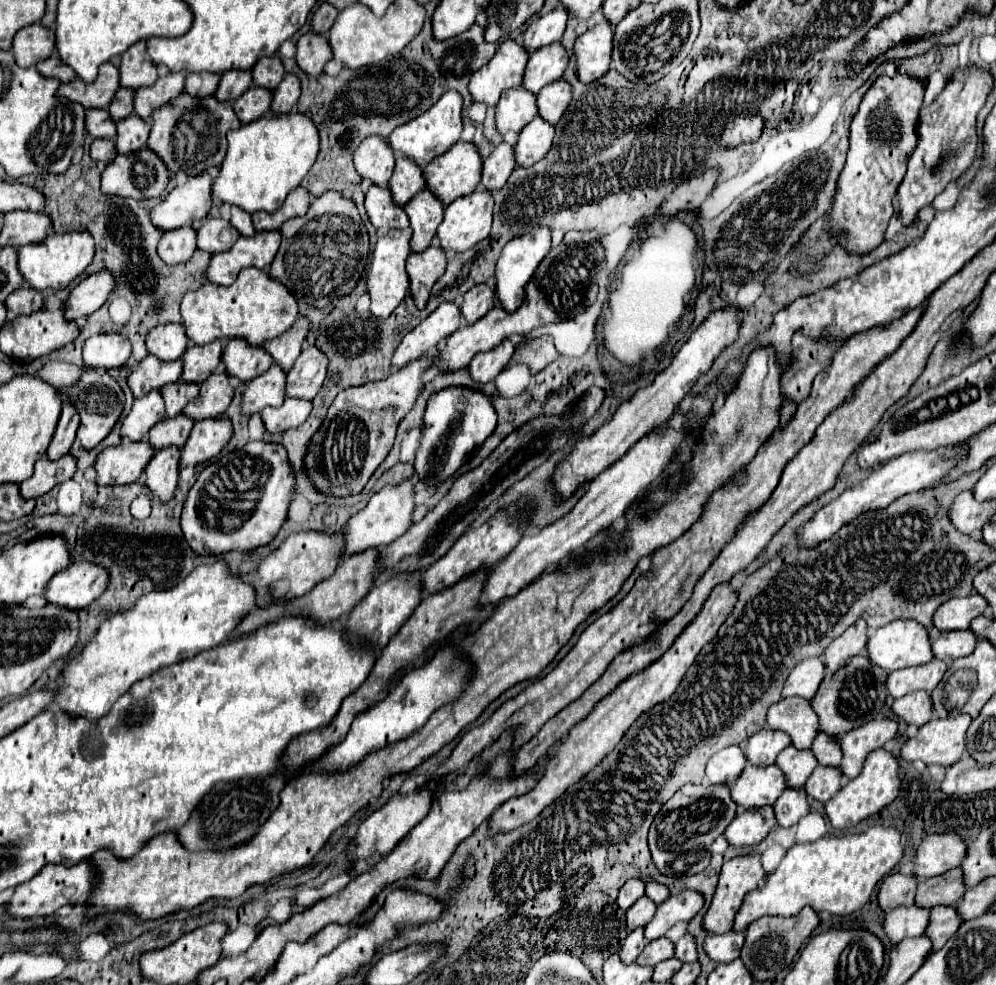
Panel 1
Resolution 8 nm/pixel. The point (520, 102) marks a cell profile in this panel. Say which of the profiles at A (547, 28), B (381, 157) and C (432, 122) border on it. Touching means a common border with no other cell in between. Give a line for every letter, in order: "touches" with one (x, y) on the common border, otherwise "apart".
A: apart
B: apart
C: apart

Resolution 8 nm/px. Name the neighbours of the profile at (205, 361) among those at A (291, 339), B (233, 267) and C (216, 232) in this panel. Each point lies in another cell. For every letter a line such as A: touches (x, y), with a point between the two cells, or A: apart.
A: apart
B: apart
C: apart

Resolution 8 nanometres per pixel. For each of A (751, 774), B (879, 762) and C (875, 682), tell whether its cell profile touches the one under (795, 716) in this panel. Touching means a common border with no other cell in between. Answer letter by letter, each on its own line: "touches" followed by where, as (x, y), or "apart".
A: apart
B: apart
C: touches (817, 714)

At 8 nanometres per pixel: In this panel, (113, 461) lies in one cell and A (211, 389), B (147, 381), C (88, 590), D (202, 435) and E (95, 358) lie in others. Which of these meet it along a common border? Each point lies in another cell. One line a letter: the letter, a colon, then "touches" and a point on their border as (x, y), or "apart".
A: apart
B: apart
C: apart
D: apart
E: apart

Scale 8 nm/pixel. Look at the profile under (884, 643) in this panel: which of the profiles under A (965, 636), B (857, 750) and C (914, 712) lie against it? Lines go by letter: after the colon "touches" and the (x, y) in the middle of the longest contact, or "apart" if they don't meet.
A: touches (932, 650)
B: apart
C: apart

